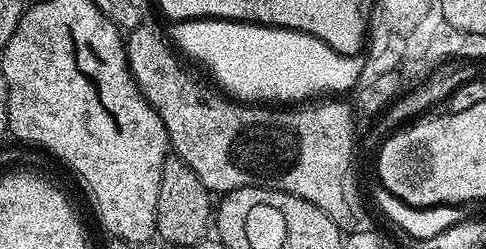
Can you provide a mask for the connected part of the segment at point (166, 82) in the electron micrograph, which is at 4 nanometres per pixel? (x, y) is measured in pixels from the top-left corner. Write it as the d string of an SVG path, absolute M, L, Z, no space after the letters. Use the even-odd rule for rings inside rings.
M147 21L138 27L129 28L124 42L126 45L126 60L130 66L132 77L136 81L142 96L149 101L152 109L156 109L160 121L164 121L164 129L170 138L173 154L177 158L183 159L190 166L192 173L196 173L196 177L200 177L200 181L204 181L204 185L209 191L225 193L245 187L269 187L272 191L283 191L316 205L316 209L323 211L340 229L350 229L355 226L353 223L357 221L358 214L362 211L364 199L359 194L360 183L356 175L354 179L354 119L356 120L356 115L349 102L347 102L348 104L341 103L341 98L326 97L321 101L306 101L301 105L247 105L245 102L235 101L233 98L227 97L221 90L211 86L209 82L206 82L207 84L197 83L194 80L193 73L182 68L183 60L180 58L179 52L172 46L164 31L161 31L153 21Z

